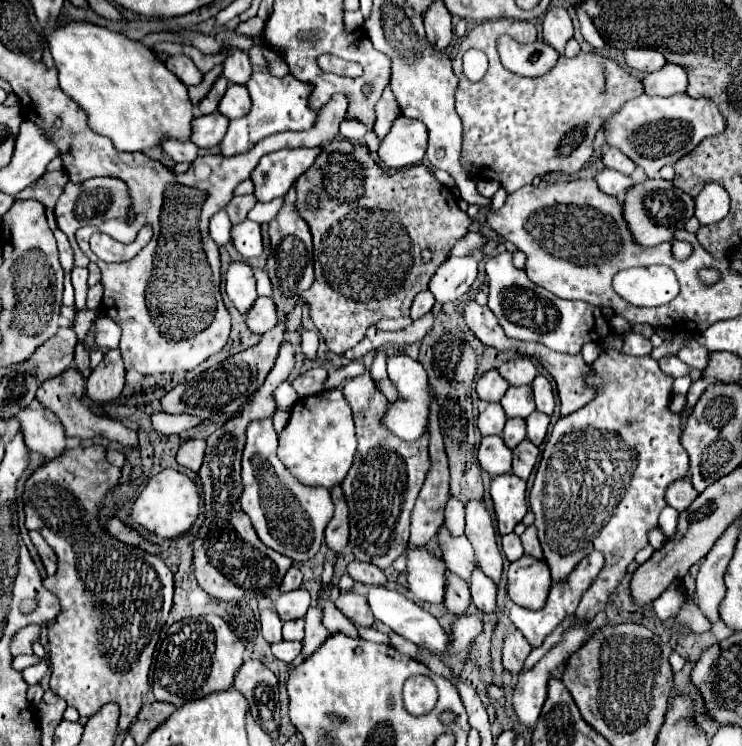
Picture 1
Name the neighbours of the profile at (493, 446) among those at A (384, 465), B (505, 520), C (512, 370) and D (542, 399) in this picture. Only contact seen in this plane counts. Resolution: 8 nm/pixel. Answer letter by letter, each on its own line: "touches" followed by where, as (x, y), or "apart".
A: apart
B: touches (501, 474)
C: apart
D: apart

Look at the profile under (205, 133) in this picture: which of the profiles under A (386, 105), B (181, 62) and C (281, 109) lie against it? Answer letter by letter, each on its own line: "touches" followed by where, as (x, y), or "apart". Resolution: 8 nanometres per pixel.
A: apart
B: apart
C: touches (224, 135)

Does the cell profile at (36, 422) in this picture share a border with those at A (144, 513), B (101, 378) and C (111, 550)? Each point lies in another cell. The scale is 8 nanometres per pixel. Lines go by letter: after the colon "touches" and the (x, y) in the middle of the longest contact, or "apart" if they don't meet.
A: apart
B: apart
C: touches (57, 456)

